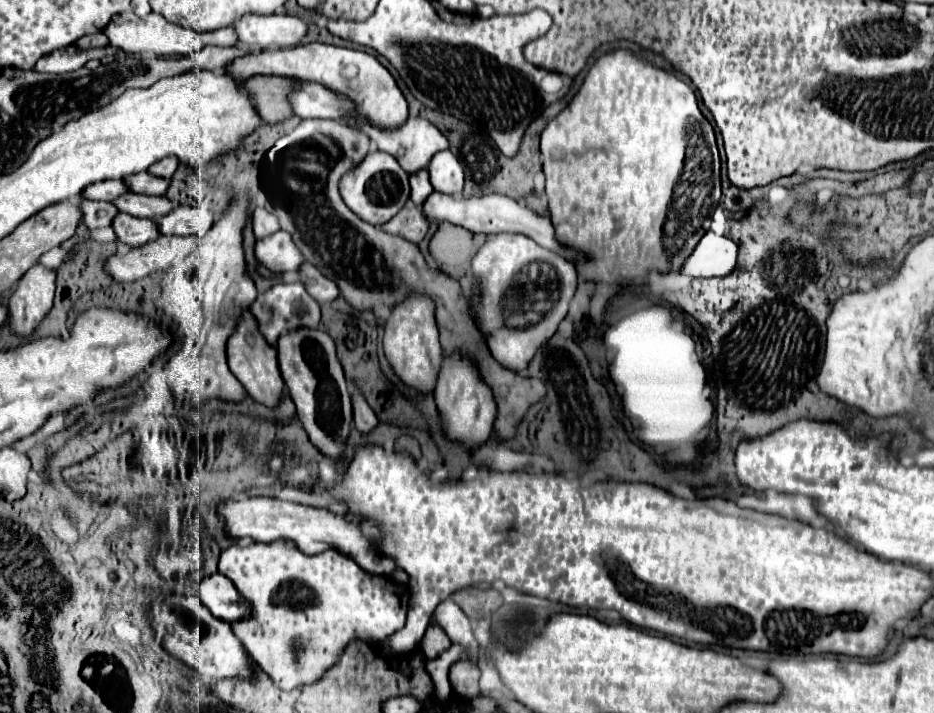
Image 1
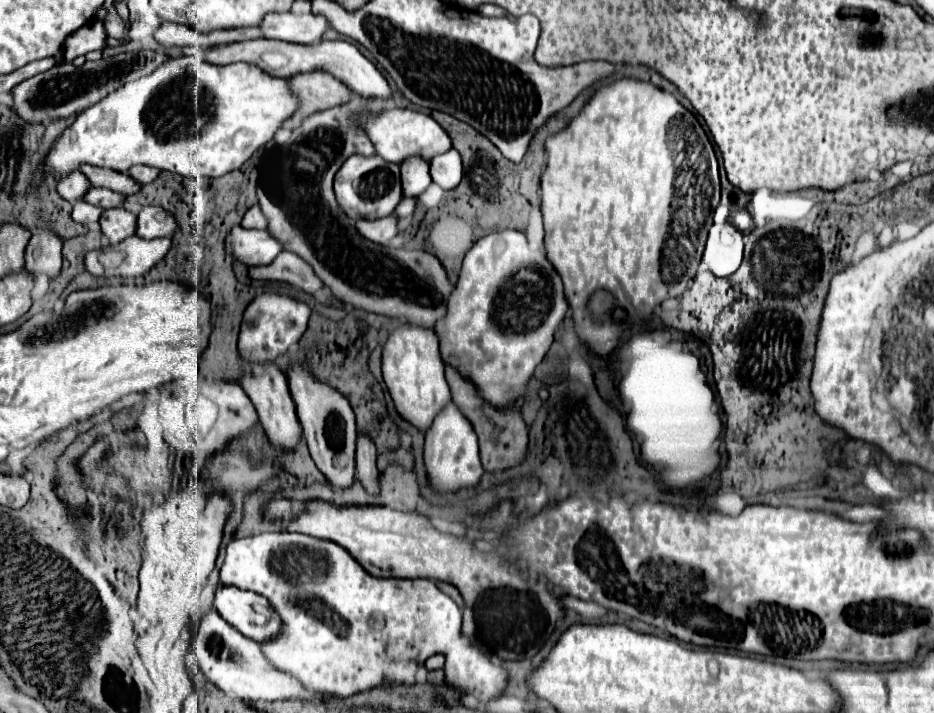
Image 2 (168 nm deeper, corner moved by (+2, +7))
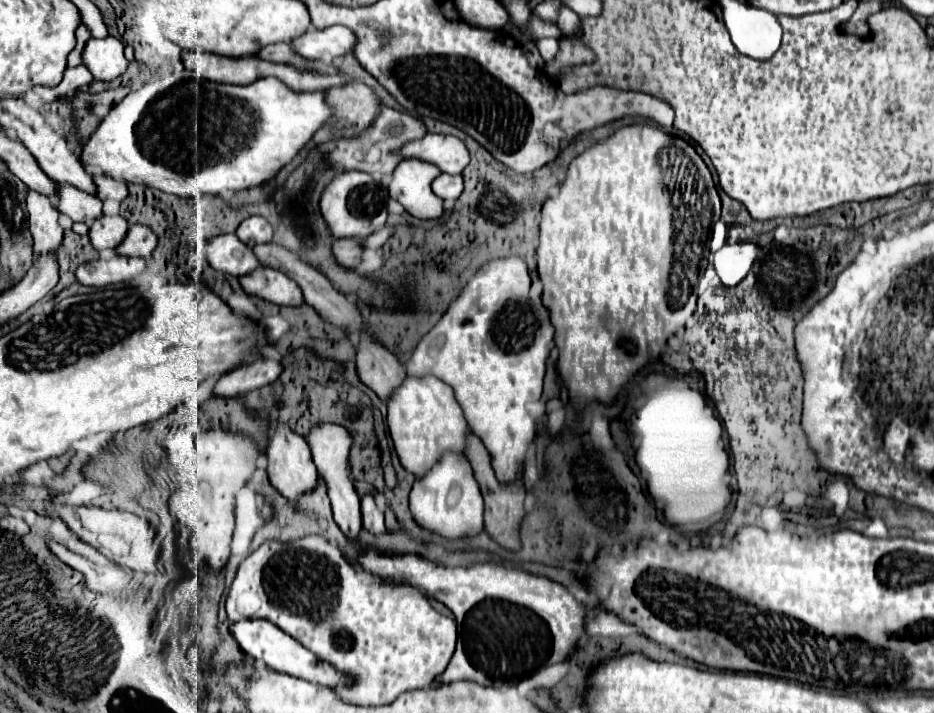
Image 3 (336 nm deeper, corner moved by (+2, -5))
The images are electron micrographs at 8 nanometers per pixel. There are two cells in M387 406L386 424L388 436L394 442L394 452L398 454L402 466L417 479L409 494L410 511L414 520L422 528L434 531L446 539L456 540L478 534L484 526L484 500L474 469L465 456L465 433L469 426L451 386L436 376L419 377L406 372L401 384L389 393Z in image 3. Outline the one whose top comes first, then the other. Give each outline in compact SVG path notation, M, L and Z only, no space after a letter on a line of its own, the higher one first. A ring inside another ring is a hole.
M406 372L401 384L389 393L387 406L386 424L388 436L394 442L394 452L402 466L416 479L432 468L445 449L465 453L465 433L469 430L467 420L451 386L436 376L419 377Z
M445 449L432 468L419 477L409 494L414 520L429 531L456 540L478 534L484 526L484 500L468 457L459 450Z

